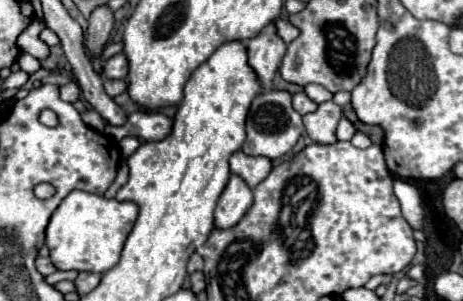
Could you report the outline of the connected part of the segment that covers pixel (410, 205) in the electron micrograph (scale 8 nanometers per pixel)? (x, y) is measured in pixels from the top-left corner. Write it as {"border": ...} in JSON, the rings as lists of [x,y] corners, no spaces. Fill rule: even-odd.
{"border":[[[395,180],[395,196],[401,202],[403,218],[407,220],[407,224],[413,230],[421,230],[423,228],[421,226],[421,222],[423,222],[423,202],[421,202],[417,188],[403,182],[403,180]]]}

